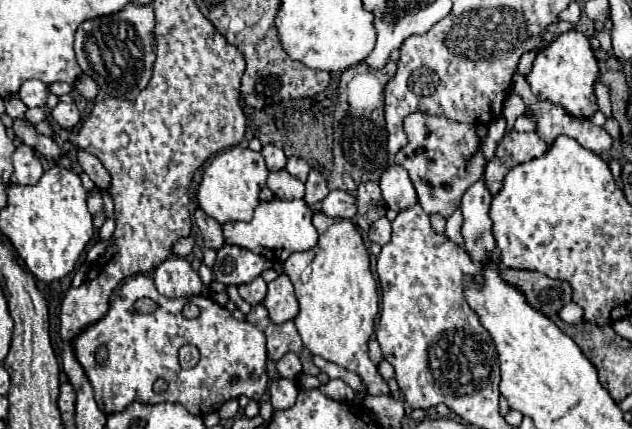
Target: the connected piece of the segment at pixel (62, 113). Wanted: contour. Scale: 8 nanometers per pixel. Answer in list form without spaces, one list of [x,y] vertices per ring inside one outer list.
[[[58,103],[52,111],[50,117],[54,119],[56,125],[60,125],[62,129],[74,129],[80,125],[80,111],[76,107],[76,103]]]

